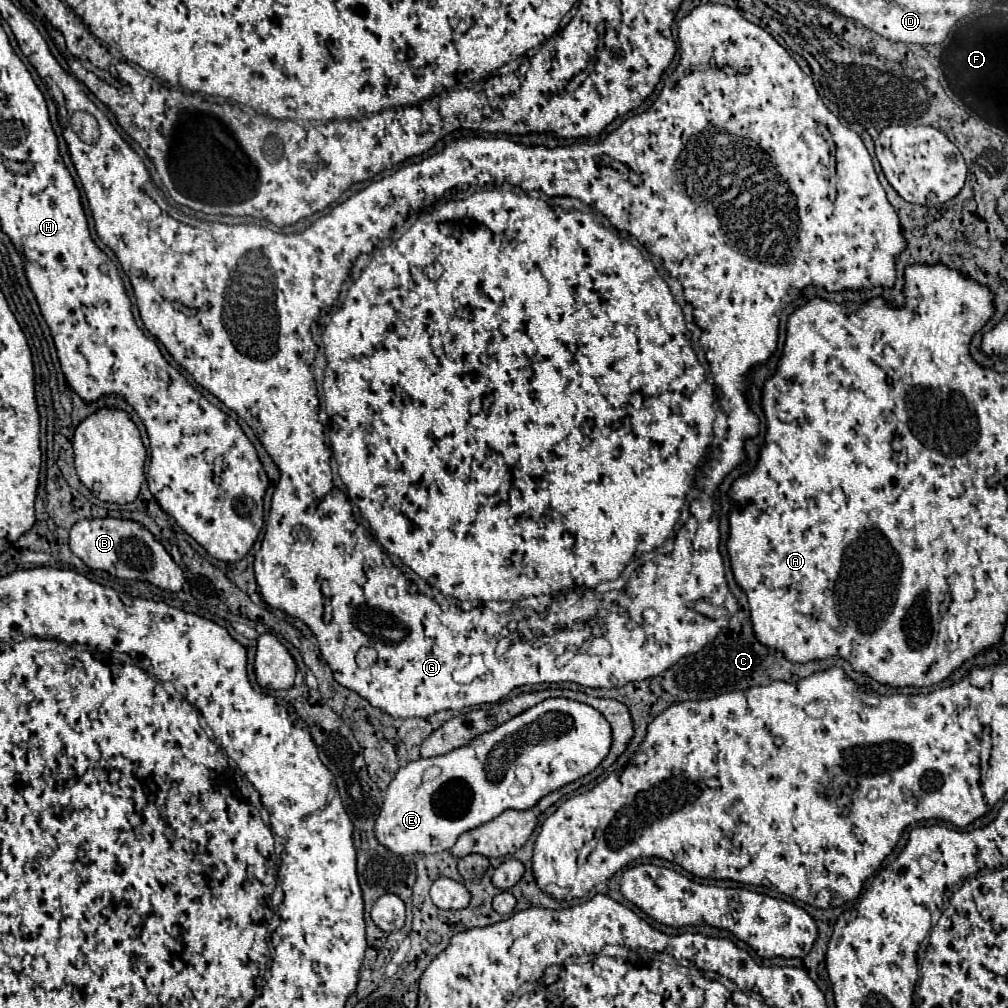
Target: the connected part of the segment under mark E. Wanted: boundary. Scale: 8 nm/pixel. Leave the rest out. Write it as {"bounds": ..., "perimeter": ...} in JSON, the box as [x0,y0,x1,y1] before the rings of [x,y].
{"bounds":[374,698,610,856],"perimeter":[[[548,698],[502,726],[476,736],[462,748],[434,758],[420,758],[400,768],[386,790],[386,798],[374,826],[376,838],[394,854],[402,856],[450,850],[466,830],[494,820],[508,808],[528,810],[536,806],[542,796],[592,772],[606,758],[610,742],[610,724],[598,710],[568,698]]]}

